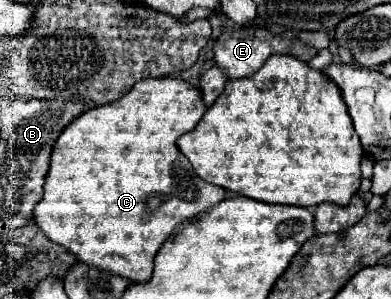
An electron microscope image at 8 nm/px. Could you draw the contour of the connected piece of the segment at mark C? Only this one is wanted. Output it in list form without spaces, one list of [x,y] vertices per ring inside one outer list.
[[[172,77],[144,79],[118,101],[82,113],[64,129],[54,145],[44,197],[34,209],[38,227],[48,239],[64,245],[84,263],[126,277],[132,283],[148,281],[154,255],[170,237],[172,229],[200,211],[218,205],[226,197],[222,187],[210,185],[196,173],[190,173],[190,161],[176,147],[176,139],[194,129],[204,113],[202,91]]]

